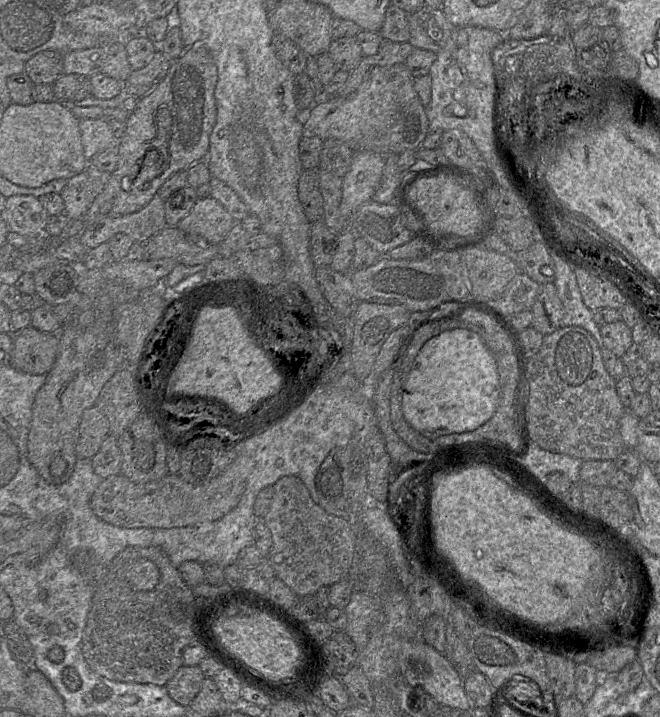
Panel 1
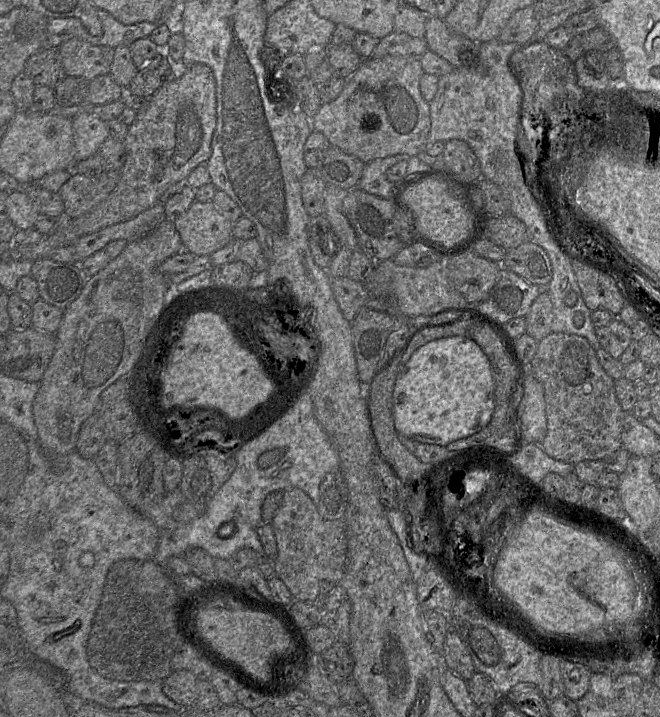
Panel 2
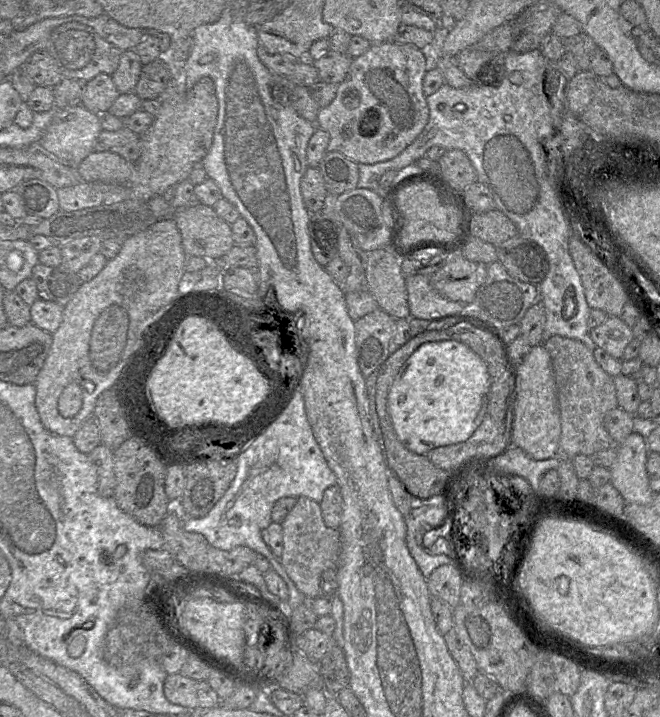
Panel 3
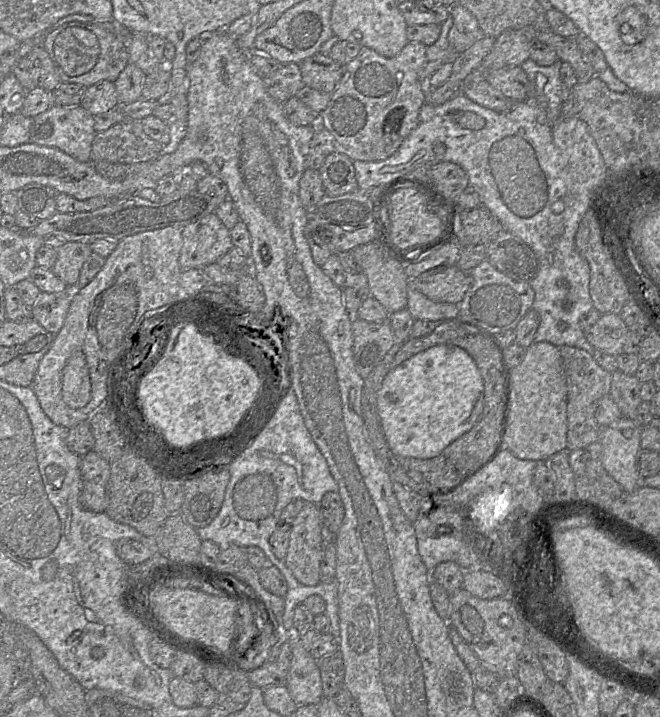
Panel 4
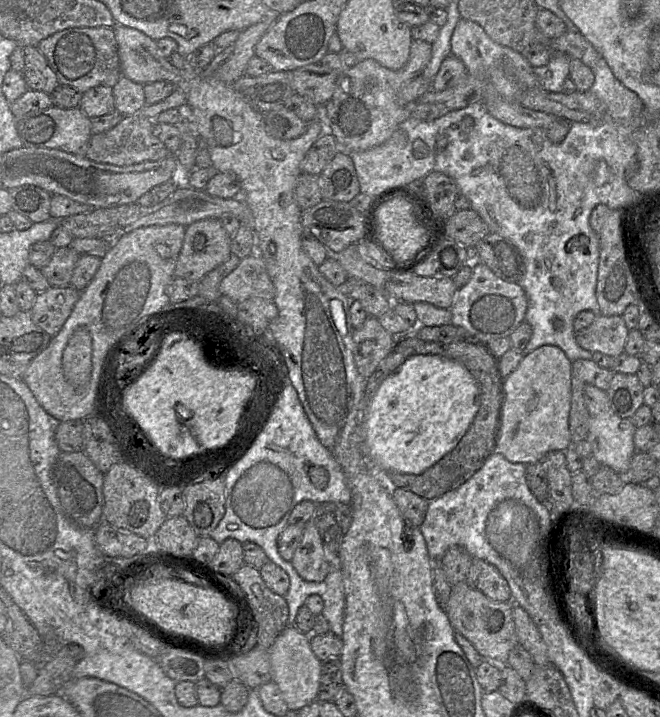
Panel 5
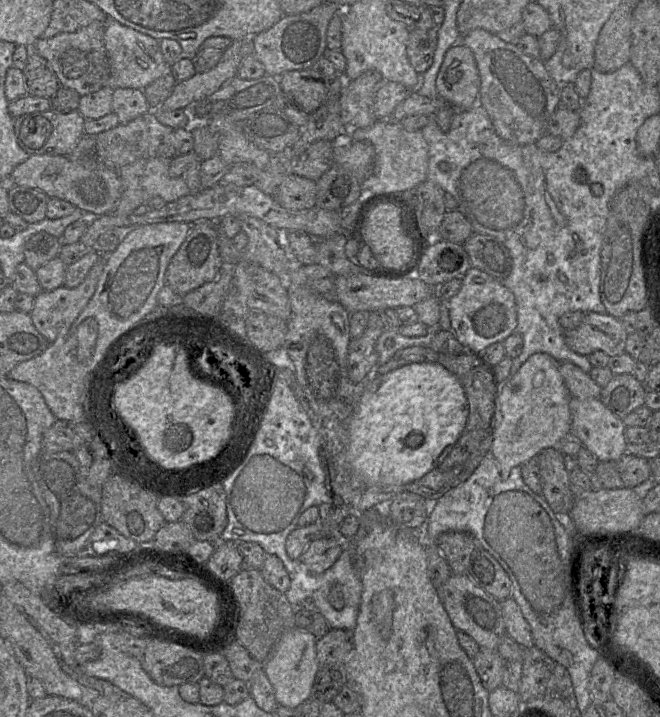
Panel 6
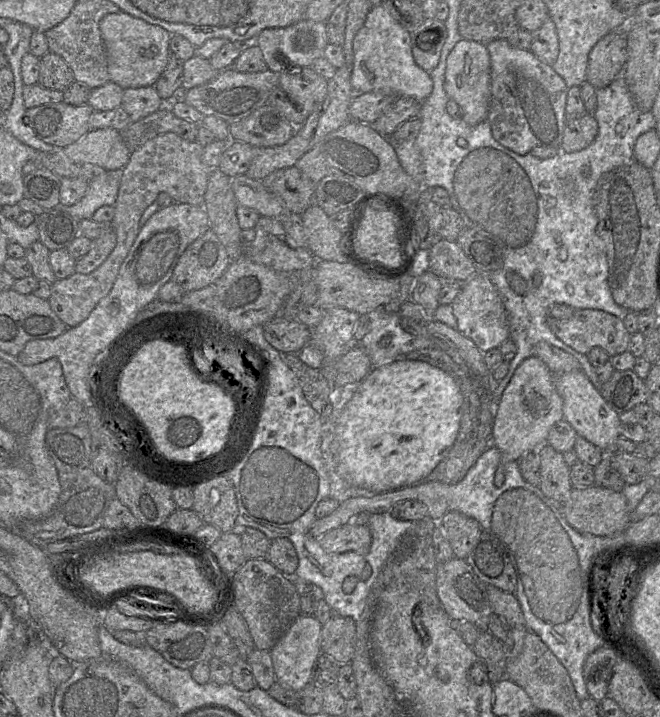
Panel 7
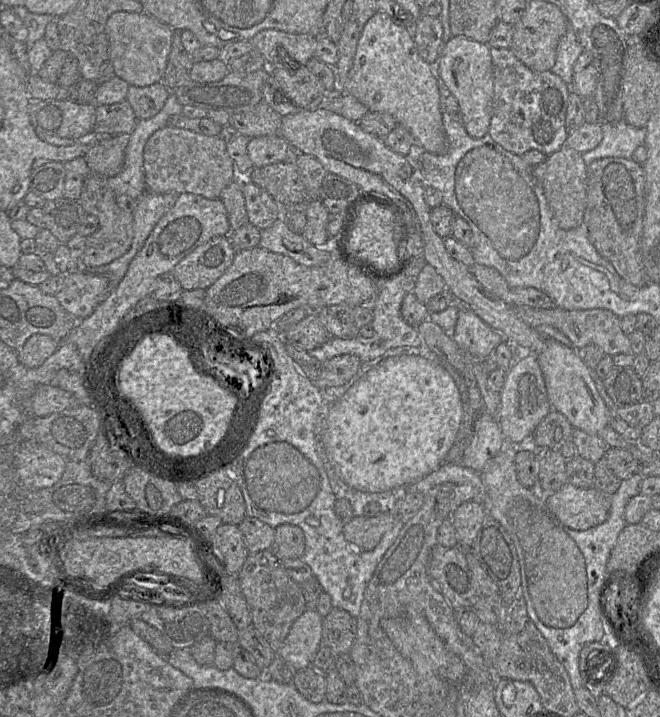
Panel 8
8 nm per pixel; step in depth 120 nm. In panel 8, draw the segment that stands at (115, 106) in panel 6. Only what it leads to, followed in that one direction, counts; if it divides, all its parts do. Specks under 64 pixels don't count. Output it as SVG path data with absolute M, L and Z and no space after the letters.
M162 81L149 86L129 86L126 100L138 120L154 117L165 104L171 90Z

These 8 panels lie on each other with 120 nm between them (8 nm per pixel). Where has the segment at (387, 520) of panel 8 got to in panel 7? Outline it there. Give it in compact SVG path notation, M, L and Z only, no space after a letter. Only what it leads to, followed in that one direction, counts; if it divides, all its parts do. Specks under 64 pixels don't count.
M348 523L327 532L319 542L324 551L330 554L355 551L365 555L369 552L372 536L368 525Z

